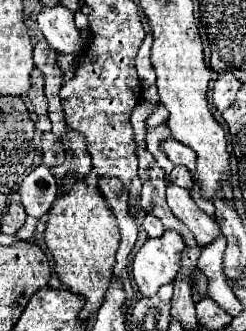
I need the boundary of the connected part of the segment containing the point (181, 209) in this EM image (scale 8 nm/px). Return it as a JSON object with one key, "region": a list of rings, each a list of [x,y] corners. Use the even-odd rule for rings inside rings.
{"region":[[[169,183],[167,185],[167,205],[173,211],[173,215],[191,229],[199,247],[211,243],[221,233],[217,223],[205,211],[201,211],[197,207],[189,189],[183,189],[175,183]]]}

